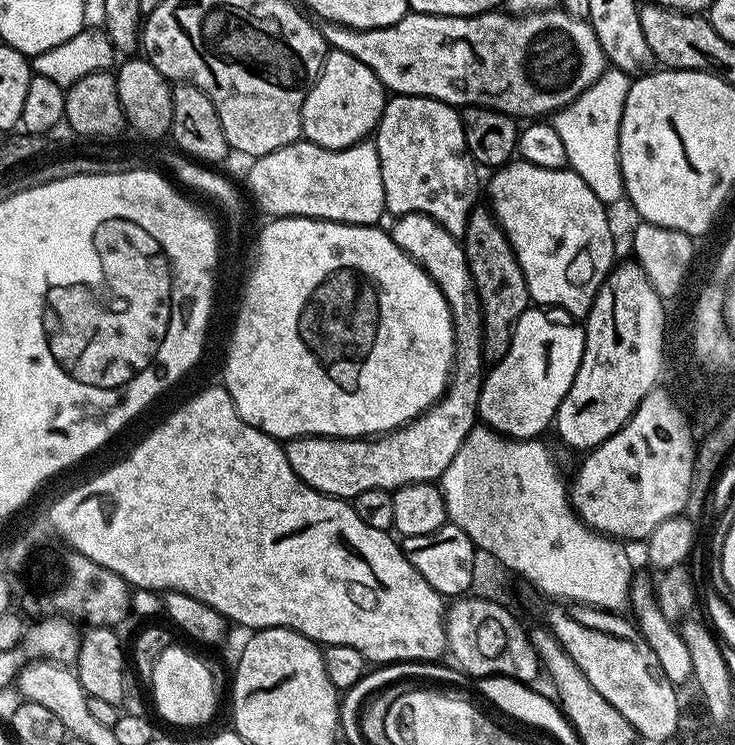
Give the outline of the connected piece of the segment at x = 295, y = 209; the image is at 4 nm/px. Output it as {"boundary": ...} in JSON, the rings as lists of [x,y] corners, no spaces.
{"boundary":[[[301,138],[295,140],[290,146],[282,146],[282,150],[274,150],[265,156],[257,156],[249,164],[252,165],[248,168],[248,186],[246,185],[246,192],[250,197],[251,203],[253,205],[256,203],[265,212],[265,217],[305,216],[311,220],[329,220],[330,222],[338,222],[339,224],[370,224],[376,226],[381,223],[380,219],[386,216],[386,189],[382,186],[382,162],[378,162],[378,150],[375,143],[361,142],[342,150],[326,150],[314,142]]]}

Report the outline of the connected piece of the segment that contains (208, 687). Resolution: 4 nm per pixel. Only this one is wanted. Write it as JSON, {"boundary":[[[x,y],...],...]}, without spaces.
{"boundary":[[[173,646],[171,648],[167,648],[166,650],[162,650],[162,655],[159,656],[158,662],[154,662],[154,674],[152,675],[152,679],[150,681],[150,687],[152,687],[152,696],[150,692],[150,700],[154,705],[156,703],[156,712],[161,716],[162,719],[165,720],[168,724],[177,724],[180,728],[196,728],[199,724],[204,724],[208,719],[211,718],[212,715],[216,712],[216,680],[212,677],[212,672],[208,669],[208,664],[204,660],[199,660],[198,657],[195,656],[194,653],[191,652],[188,648],[179,648],[179,646]]]}

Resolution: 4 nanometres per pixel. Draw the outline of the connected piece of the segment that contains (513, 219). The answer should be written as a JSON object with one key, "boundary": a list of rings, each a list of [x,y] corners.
{"boundary":[[[516,158],[503,168],[495,169],[491,176],[492,181],[489,184],[487,181],[486,184],[486,196],[488,192],[489,200],[487,203],[492,215],[500,223],[500,229],[508,235],[510,246],[518,258],[518,266],[522,266],[529,301],[536,306],[559,310],[572,318],[587,317],[602,282],[611,274],[618,260],[616,240],[612,237],[612,224],[608,221],[609,209],[598,198],[598,194],[594,194],[594,190],[590,190],[590,186],[582,182],[578,173],[567,166],[534,166]]]}

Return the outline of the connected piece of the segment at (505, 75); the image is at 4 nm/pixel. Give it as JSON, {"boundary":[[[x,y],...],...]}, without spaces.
{"boundary":[[[559,7],[523,14],[493,10],[477,16],[435,16],[409,11],[394,26],[348,28],[345,24],[324,22],[319,29],[329,49],[350,54],[370,66],[389,93],[445,100],[453,106],[493,108],[513,118],[544,118],[574,103],[591,84],[600,81],[600,75],[609,67],[608,58],[587,19],[580,17],[579,20],[560,11]]]}

